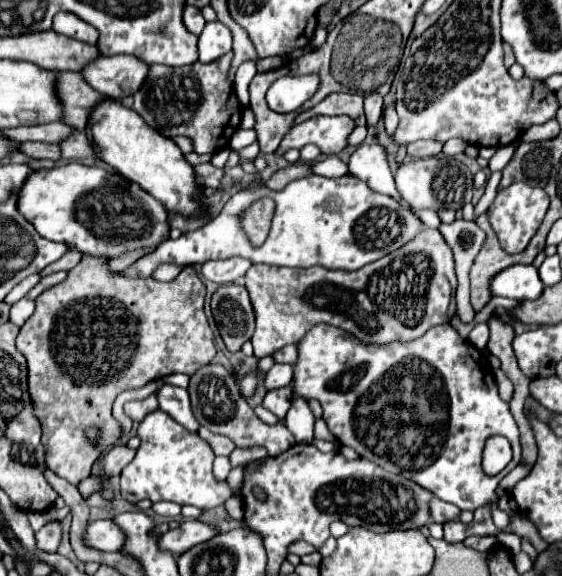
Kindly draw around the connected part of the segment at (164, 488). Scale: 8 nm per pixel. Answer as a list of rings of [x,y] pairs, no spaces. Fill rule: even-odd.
[[[157,409],[149,413],[141,421],[137,435],[141,439],[141,445],[133,461],[121,471],[121,497],[129,503],[137,503],[147,497],[153,503],[173,501],[179,505],[213,509],[223,505],[227,497],[239,493],[227,481],[219,481],[213,475],[215,453],[211,445],[201,439],[199,433],[191,433],[183,425],[175,423],[165,411]]]

